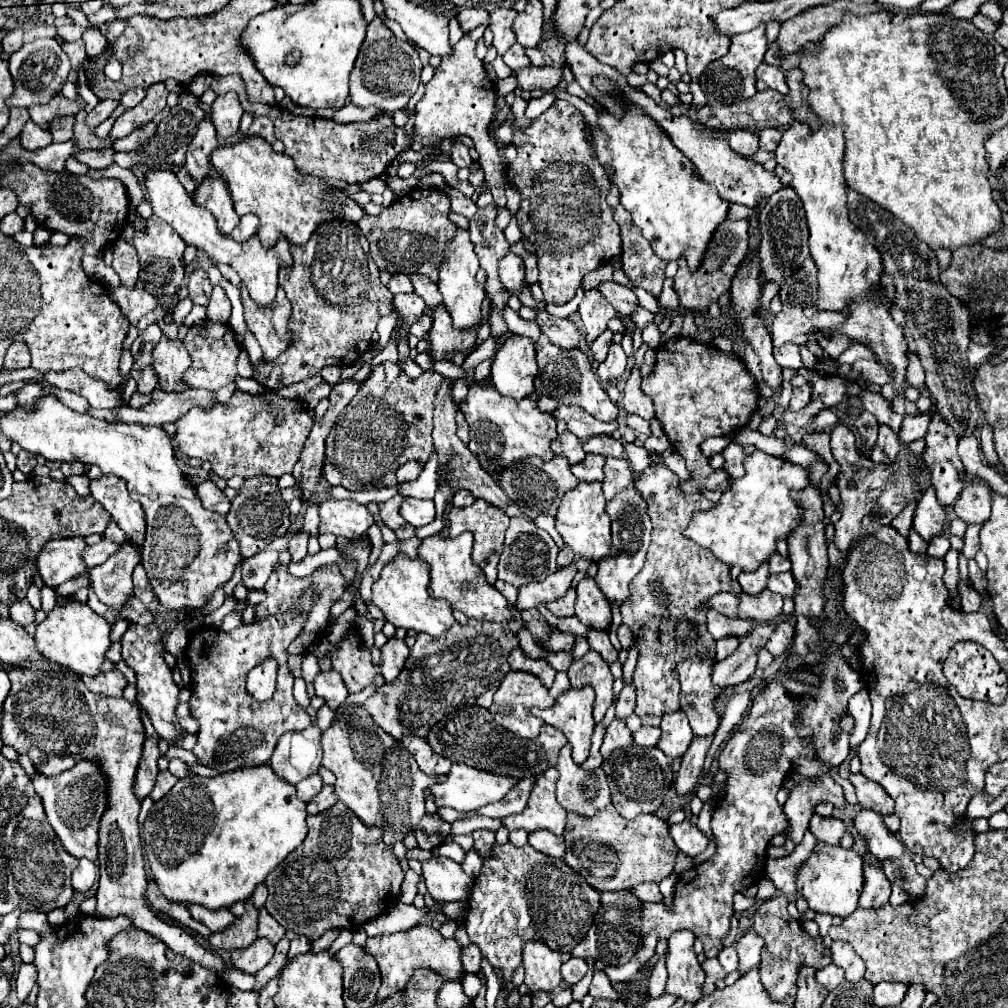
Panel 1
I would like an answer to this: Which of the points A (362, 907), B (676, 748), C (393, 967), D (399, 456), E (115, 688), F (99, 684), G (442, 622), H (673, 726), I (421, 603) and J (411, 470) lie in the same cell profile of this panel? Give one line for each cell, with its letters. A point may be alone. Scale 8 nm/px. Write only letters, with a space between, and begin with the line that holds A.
A
B H
C
D
E F
G I
J

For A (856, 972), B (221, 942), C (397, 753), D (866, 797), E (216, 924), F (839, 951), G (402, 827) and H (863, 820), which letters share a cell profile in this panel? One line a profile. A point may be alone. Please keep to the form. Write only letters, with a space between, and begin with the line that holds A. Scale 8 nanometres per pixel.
A F
B
C G
D
E
H

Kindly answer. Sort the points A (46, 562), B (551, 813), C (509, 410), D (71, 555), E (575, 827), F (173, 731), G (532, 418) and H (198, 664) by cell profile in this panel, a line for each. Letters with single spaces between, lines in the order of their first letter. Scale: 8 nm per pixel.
A D
B
C G
E
F
H

